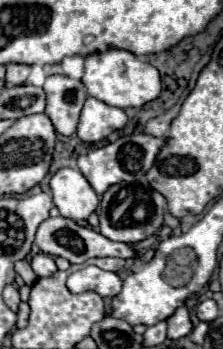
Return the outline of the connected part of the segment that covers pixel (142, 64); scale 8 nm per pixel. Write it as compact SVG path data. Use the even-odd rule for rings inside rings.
M106 49L106 51L96 51L96 53L86 55L82 83L90 97L96 97L120 109L142 107L144 103L156 99L162 91L158 69L146 61L140 61L138 57L134 57L134 53L126 49Z

